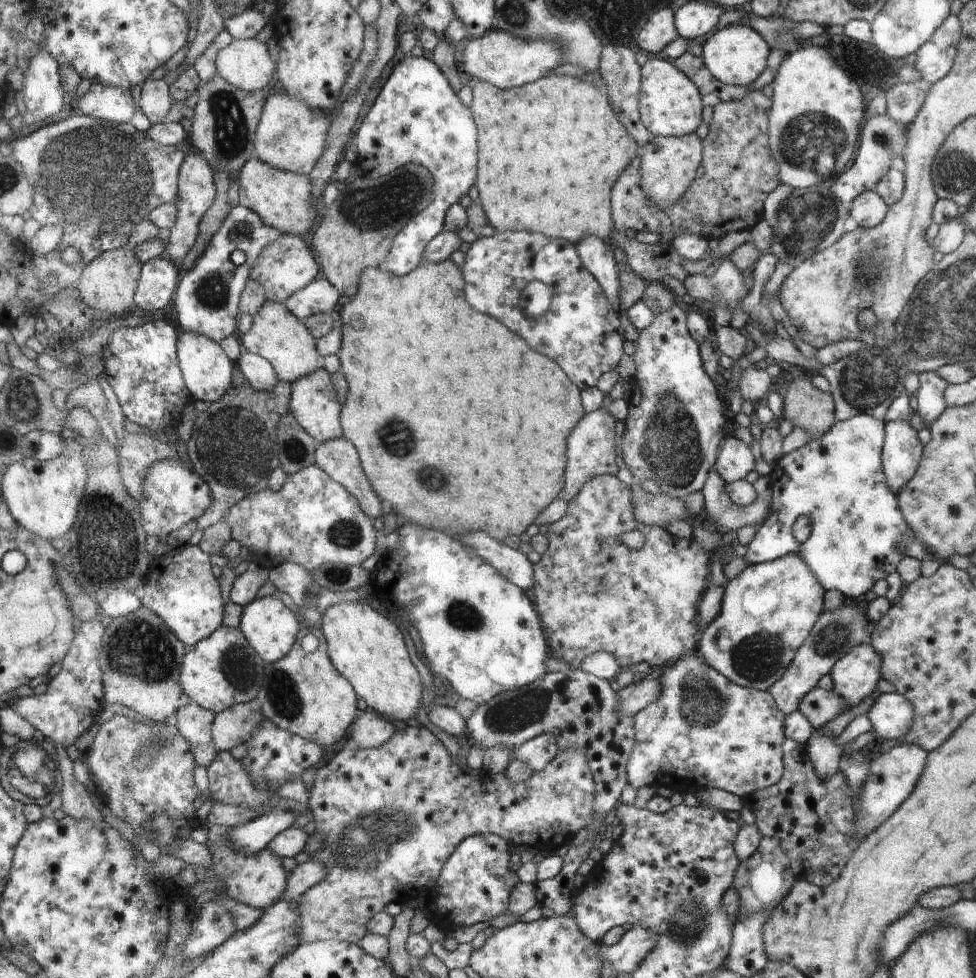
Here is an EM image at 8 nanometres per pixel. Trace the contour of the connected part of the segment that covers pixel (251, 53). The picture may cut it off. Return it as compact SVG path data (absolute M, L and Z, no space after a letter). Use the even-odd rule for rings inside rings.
M256 38L235 39L231 46L225 47L218 54L219 74L240 90L246 90L246 92L262 91L262 88L272 80L272 74L276 68L266 46L267 44Z

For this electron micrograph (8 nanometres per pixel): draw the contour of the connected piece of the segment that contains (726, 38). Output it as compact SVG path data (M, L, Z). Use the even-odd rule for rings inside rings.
M730 24L718 30L706 40L703 47L701 58L710 74L719 82L742 87L749 87L762 74L770 52L764 38L745 24Z

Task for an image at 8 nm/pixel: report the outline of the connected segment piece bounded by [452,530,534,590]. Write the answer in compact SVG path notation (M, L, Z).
M476 532L462 534L462 536L452 535L476 550L485 562L496 568L498 572L510 583L522 590L528 590L534 586L533 564L527 556L513 550L504 544L493 540L486 532Z

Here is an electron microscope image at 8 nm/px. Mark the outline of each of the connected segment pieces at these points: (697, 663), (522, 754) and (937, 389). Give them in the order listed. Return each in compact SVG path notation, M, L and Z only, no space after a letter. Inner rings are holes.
M699 654L684 658L658 674L662 682L661 696L634 716L636 745L629 761L630 786L634 790L652 786L654 780L662 780L663 776L672 776L684 780L692 792L705 786L709 790L724 790L743 800L781 781L785 774L785 715L772 695L730 682Z
M542 734L525 745L516 746L511 752L511 760L520 760L530 766L532 774L541 772L559 754L560 750L556 744L556 736Z
M936 371L920 374L919 378L915 412L930 426L947 408L944 402L944 390L948 384L936 374Z

